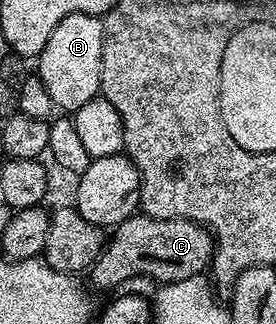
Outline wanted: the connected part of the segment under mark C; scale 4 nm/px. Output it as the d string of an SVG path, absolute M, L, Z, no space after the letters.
M133 215L127 217L120 225L115 226L113 233L116 234L113 237L111 234L107 238L104 250L100 252L98 259L90 270L93 283L100 289L108 289L108 291L115 290L116 285L122 283L124 279L130 278L130 276L152 277L157 283L199 277L212 263L214 238L197 221L187 221L186 219L158 219L157 217Z

